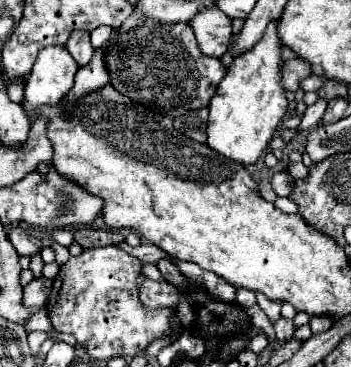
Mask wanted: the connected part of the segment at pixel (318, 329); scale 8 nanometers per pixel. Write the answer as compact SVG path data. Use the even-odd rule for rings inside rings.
M311 317L309 325L311 325L311 333L317 335L317 333L325 333L325 331L329 331L331 325L333 325L333 321L327 319L327 317Z

